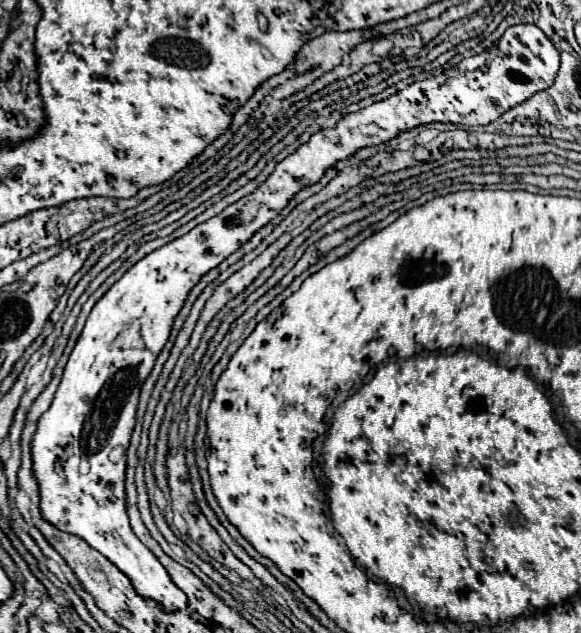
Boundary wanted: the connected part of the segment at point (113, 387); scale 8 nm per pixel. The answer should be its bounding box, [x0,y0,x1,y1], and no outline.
[32,24,560,612]

